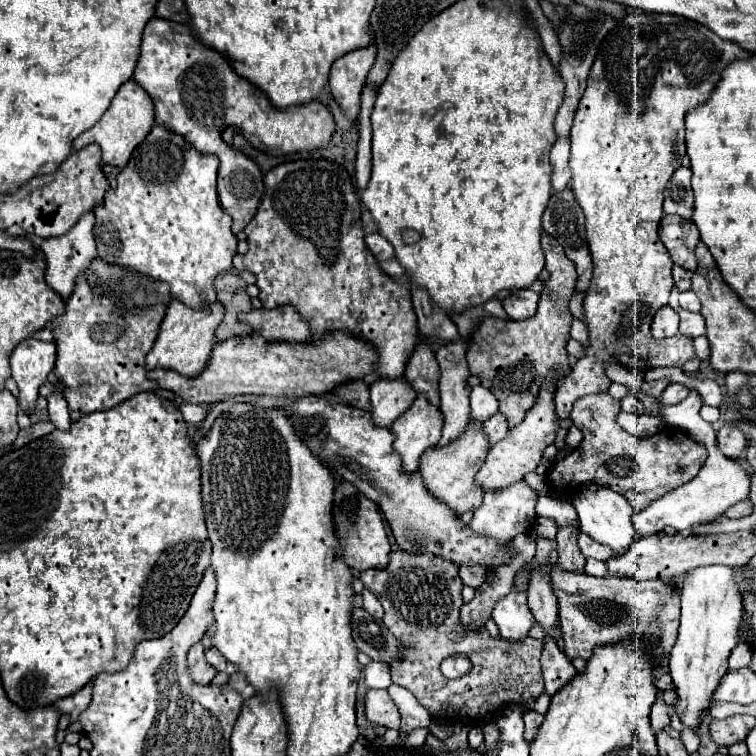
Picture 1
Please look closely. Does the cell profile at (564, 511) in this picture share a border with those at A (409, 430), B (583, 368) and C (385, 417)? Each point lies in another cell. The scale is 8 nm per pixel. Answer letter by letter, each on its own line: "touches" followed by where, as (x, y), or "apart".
A: apart
B: apart
C: apart

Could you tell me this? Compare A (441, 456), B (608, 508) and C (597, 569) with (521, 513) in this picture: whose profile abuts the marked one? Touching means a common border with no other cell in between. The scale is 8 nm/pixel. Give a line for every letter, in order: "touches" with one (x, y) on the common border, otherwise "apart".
A: touches (481, 503)
B: apart
C: apart

